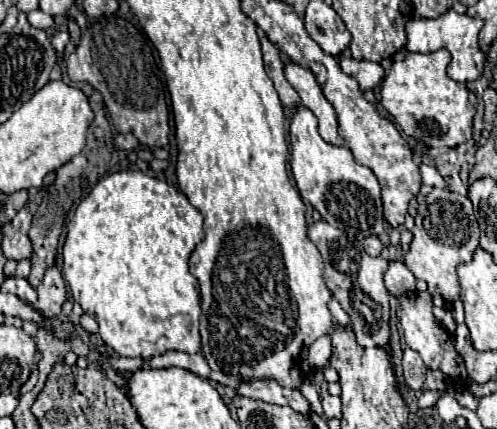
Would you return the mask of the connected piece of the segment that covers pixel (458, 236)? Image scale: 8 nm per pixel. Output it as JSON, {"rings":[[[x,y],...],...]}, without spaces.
{"rings":[[[435,189],[417,207],[415,227],[411,229],[413,239],[405,253],[405,265],[411,269],[415,279],[423,279],[429,287],[433,303],[443,309],[451,309],[453,301],[459,299],[457,263],[471,261],[475,247],[479,245],[479,227],[463,213],[459,201],[453,201],[447,189]]]}

